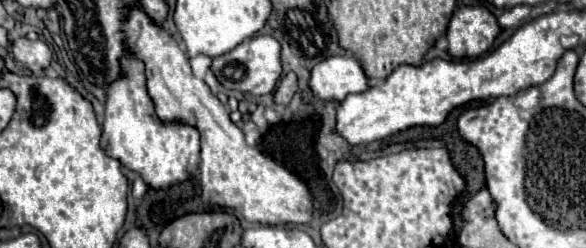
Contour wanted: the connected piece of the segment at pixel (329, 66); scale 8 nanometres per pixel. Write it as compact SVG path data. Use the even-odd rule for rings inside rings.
M332 56L312 68L308 88L318 100L340 102L348 94L364 92L368 88L368 78L356 58Z

